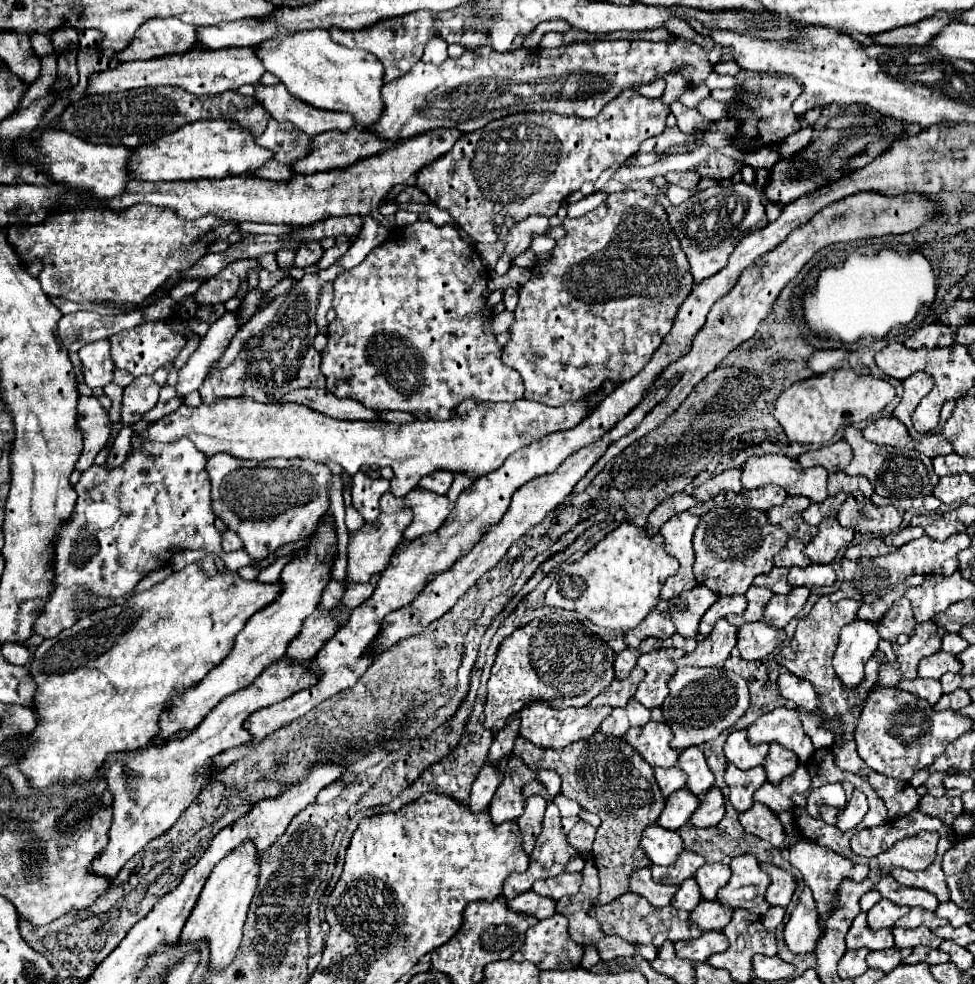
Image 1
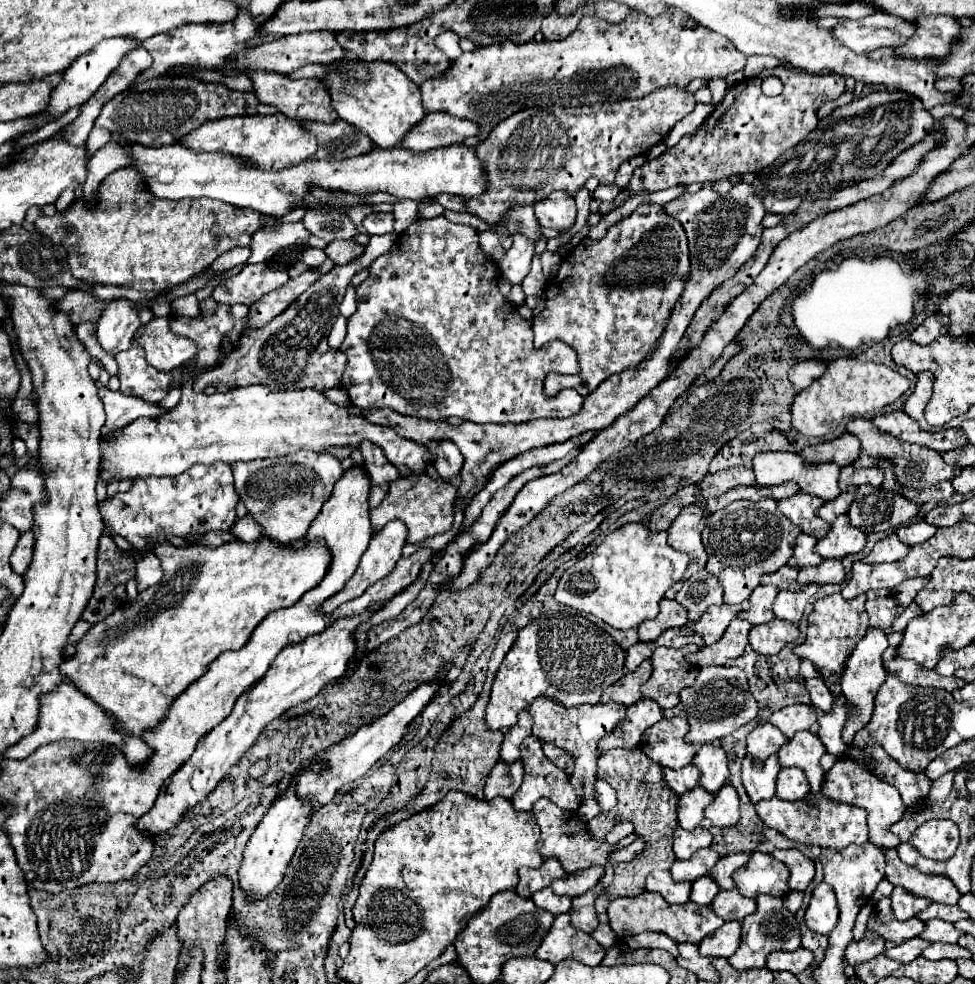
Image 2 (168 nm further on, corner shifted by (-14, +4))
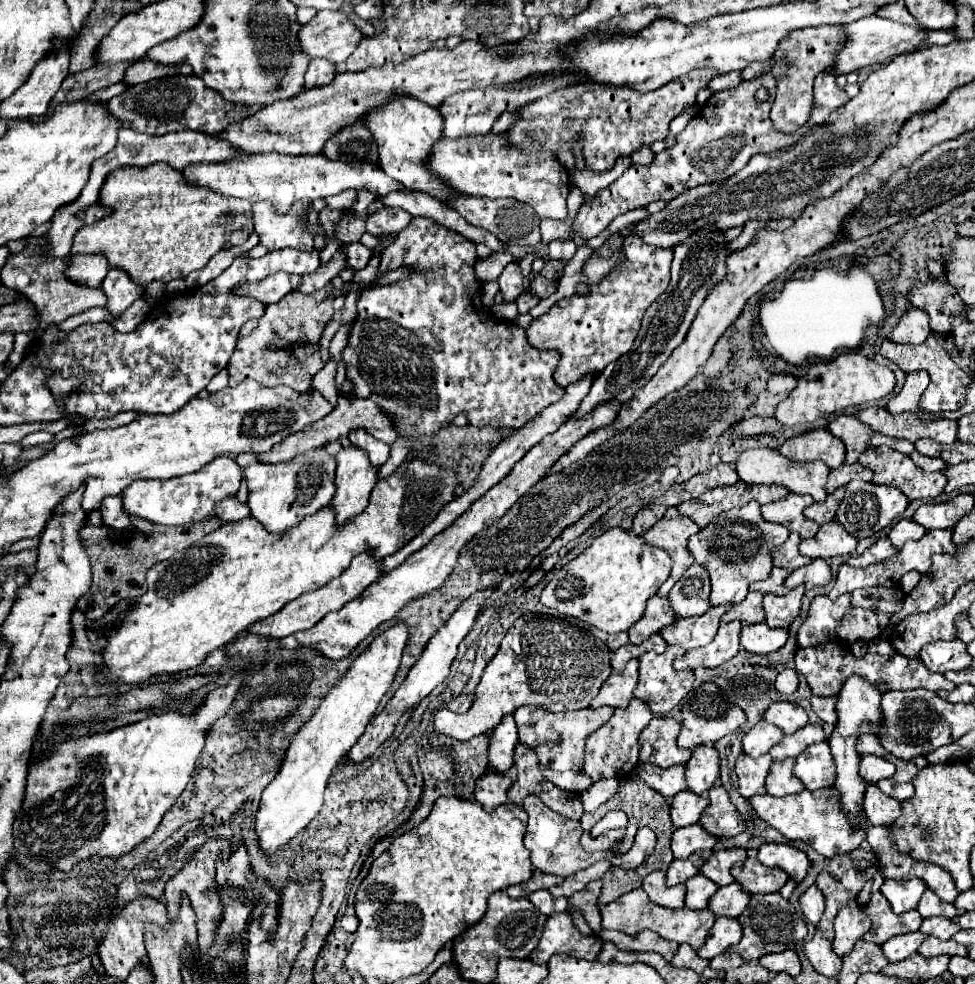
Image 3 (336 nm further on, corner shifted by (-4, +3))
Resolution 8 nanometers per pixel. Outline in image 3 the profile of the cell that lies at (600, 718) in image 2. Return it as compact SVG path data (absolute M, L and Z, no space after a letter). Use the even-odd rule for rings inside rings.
M517 708L513 712L513 718L519 728L519 742L529 746L537 758L539 764L543 764L549 770L565 772L565 770L583 770L583 756L585 756L585 740L589 734L593 734L597 728L601 728L609 718L613 716L613 708L585 708L575 712L547 712L543 708Z

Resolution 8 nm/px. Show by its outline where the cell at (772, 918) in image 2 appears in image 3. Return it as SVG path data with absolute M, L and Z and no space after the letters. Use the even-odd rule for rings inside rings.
M779 892L751 896L751 902L747 904L745 912L739 916L739 922L743 926L743 938L739 944L731 946L729 950L737 952L747 962L757 962L761 956L771 952L783 952L787 948L795 948L795 944L807 936L805 920L801 918L801 914L797 914L793 904L785 900Z

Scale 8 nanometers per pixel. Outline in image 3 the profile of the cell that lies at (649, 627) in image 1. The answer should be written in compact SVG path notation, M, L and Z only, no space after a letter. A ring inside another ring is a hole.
M653 596L645 608L645 614L641 616L641 620L629 630L629 640L633 644L641 644L643 640L647 640L651 634L659 632L661 628L669 626L675 622L675 614L669 606L667 598L659 598Z

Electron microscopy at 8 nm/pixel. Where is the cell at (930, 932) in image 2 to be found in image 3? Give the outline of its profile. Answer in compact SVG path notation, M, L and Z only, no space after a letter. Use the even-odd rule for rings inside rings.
M925 918L921 924L921 932L937 936L939 940L949 940L959 930L959 924L953 924L949 918Z

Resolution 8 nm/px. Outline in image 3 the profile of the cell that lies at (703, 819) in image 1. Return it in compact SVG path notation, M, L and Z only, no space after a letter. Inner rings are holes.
M713 786L709 790L709 800L711 804L701 814L701 820L699 820L705 832L717 838L735 838L747 828L737 808L731 804L727 790L723 786Z

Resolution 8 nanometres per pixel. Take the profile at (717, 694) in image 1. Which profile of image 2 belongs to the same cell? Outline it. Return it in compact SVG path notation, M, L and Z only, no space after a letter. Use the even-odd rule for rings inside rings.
M703 667L695 677L695 683L679 693L685 717L689 721L687 743L711 743L727 737L745 723L753 721L759 707L749 691L749 681L739 667Z

